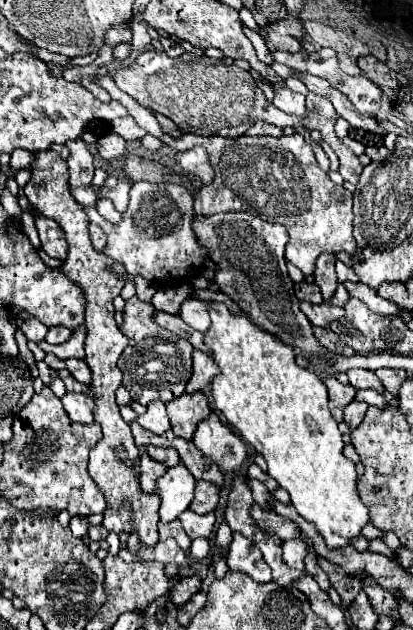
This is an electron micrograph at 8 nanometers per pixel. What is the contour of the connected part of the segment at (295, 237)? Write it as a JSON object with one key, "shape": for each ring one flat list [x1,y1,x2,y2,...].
{"shape":[[110,76,96,78,96,82,102,88,106,88,114,100,118,100,120,104,124,104,128,108,130,116,136,120,136,124,140,128,144,128,148,134,160,138,166,146,170,146,170,148,174,148,178,152,178,150,188,150,188,148,194,148,196,144,200,144,200,146,204,146,208,150,210,162,212,162,214,172,216,172,216,178,212,180,210,186,204,186,204,188,200,188,196,192,194,212,198,216,212,216,216,212,244,210,244,212,256,214,258,218,264,218,268,222,280,222,288,230,288,234,290,234,290,240,286,244,286,258,294,266,298,266,306,276,310,276,314,272,316,258,322,252,330,252,330,254,338,254,338,252,354,254,356,252,356,240,352,236,352,218,354,218,354,212,352,212,352,194,346,188,334,184,328,178,328,174,318,166,318,162,314,158,314,152,306,144,306,140,302,138,302,134,282,136,282,138,272,138,272,136,240,136,240,138,208,136,208,138,204,138,204,136,198,136,198,134,184,134,180,138,172,138,166,132,162,132,160,124,154,118,154,114,148,108,140,106,126,92,122,92]]}

